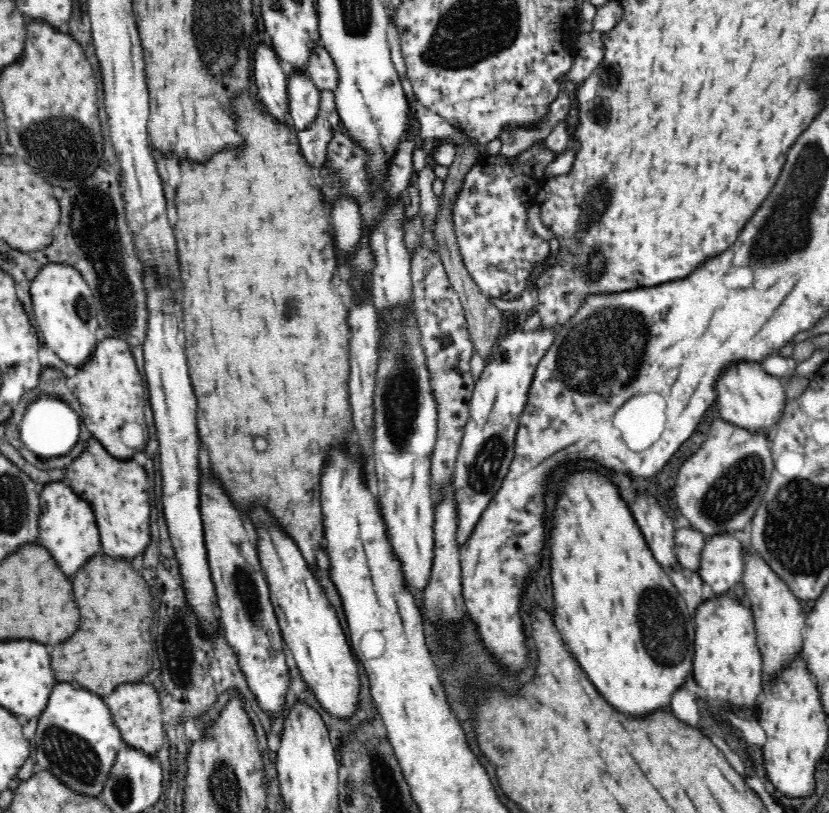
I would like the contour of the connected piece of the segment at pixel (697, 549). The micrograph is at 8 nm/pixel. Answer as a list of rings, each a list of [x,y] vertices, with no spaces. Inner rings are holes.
[[[680,528],[676,530],[676,550],[681,566],[692,572],[700,570],[700,557],[707,538],[699,530],[693,528]]]

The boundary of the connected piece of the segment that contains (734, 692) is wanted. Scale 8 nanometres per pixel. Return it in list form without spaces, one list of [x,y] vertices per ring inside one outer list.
[[[726,593],[707,599],[696,608],[695,616],[695,655],[692,676],[698,686],[706,692],[708,702],[716,704],[723,702],[739,708],[752,710],[757,704],[759,694],[763,691],[762,655],[757,645],[755,620],[750,608],[742,605],[734,594],[726,598]]]

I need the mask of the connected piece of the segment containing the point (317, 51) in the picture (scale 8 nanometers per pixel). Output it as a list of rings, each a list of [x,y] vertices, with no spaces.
[[[316,45],[308,57],[305,72],[311,76],[318,90],[334,90],[339,81],[339,74],[333,58],[322,45]]]

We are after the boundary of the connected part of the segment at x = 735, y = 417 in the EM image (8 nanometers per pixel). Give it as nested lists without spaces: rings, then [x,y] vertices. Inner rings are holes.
[[[736,362],[725,370],[715,382],[716,406],[720,418],[750,434],[760,433],[770,439],[788,401],[784,381],[767,374],[757,362]]]

